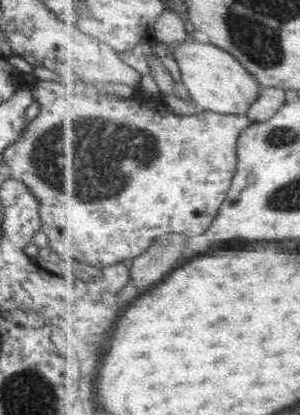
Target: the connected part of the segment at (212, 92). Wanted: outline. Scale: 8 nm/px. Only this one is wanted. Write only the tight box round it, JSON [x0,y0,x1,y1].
[174,38,264,115]

